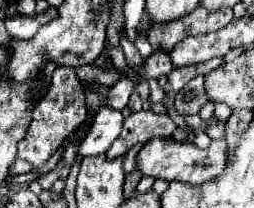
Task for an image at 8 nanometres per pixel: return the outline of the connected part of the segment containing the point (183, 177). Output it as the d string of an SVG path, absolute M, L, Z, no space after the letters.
M152 138L138 154L138 170L144 176L154 176L162 180L180 180L186 184L202 184L206 180L216 178L224 166L226 166L226 138L212 140L212 144L206 150L200 150L192 142L174 142L172 138Z

